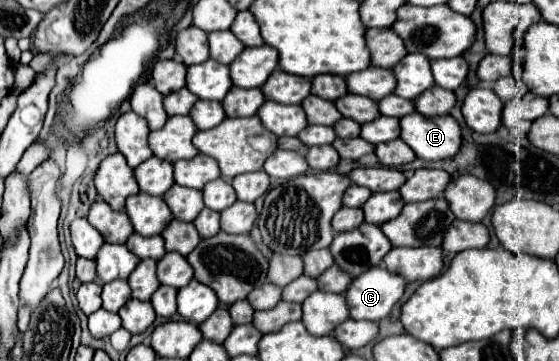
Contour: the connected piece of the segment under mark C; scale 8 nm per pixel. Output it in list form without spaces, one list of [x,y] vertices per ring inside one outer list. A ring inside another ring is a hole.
[[[373,267],[355,277],[345,291],[351,319],[381,321],[401,299],[405,291],[403,277],[389,273],[385,267]]]

